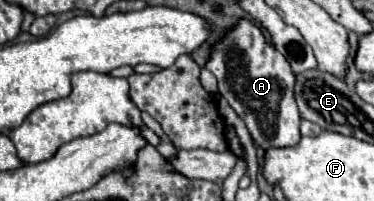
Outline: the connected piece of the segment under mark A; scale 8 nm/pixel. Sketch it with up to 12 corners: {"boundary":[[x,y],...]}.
{"boundary":[[240,20],[206,68],[262,148],[300,142],[290,64]]}

